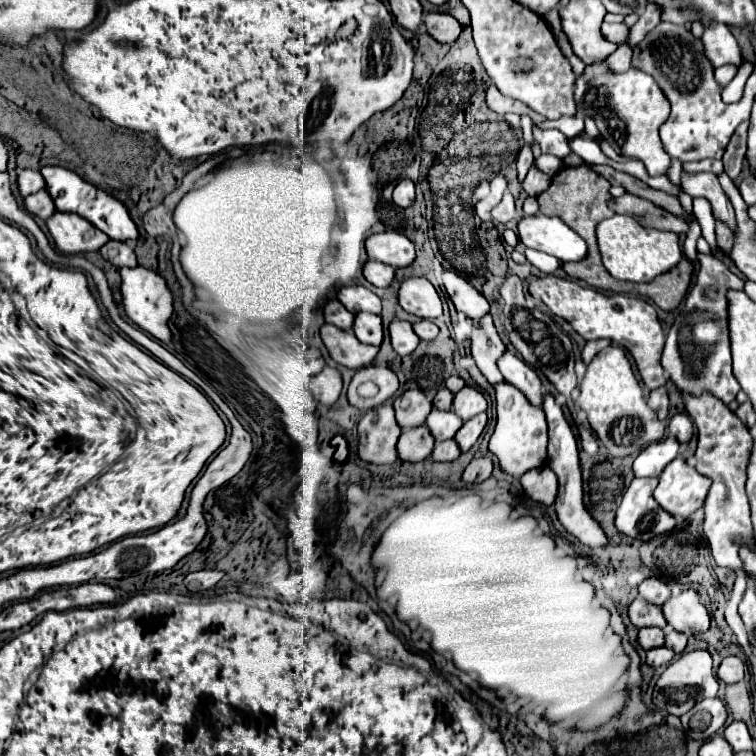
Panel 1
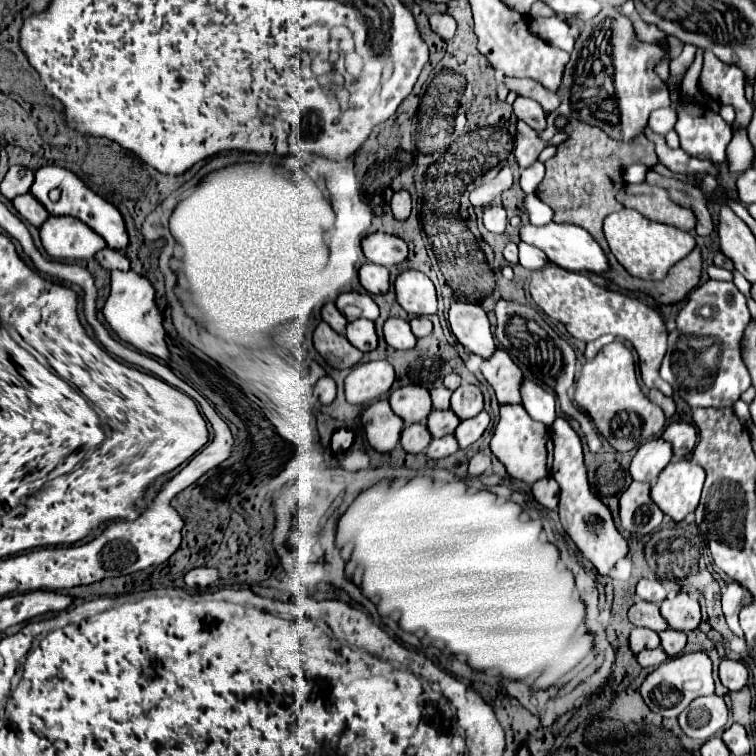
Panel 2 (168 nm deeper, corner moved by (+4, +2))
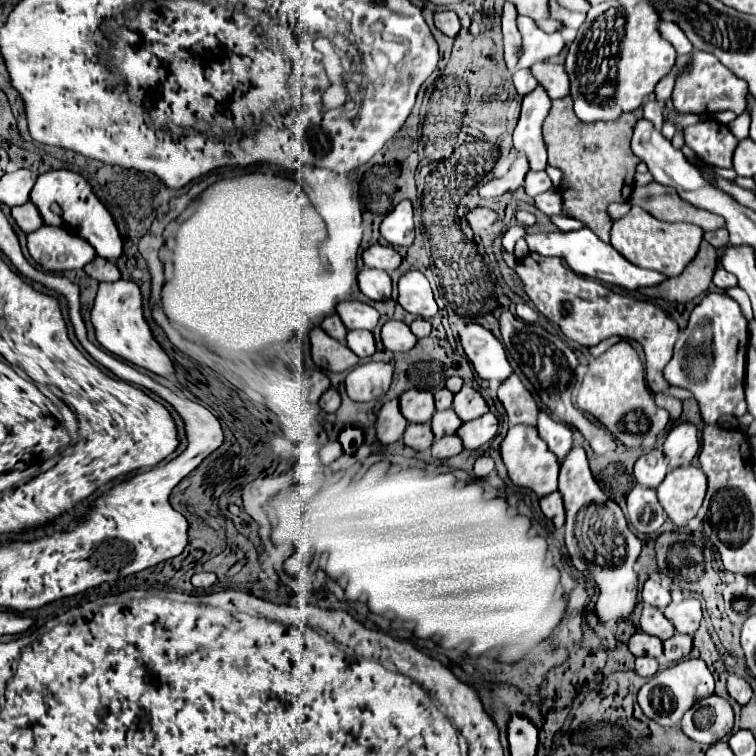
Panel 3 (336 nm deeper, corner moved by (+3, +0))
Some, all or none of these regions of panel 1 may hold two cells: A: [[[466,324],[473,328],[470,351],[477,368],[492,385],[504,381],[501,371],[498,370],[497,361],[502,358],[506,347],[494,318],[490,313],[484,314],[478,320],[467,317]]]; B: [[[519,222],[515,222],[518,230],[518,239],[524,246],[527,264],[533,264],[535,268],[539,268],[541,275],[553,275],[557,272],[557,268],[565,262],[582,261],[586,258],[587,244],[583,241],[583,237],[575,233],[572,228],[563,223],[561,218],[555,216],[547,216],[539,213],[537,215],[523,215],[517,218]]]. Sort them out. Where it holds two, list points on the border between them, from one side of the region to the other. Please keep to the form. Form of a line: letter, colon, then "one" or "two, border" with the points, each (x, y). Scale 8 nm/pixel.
A: one
B: two, border (526, 248), (529, 247), (549, 253), (561, 263)

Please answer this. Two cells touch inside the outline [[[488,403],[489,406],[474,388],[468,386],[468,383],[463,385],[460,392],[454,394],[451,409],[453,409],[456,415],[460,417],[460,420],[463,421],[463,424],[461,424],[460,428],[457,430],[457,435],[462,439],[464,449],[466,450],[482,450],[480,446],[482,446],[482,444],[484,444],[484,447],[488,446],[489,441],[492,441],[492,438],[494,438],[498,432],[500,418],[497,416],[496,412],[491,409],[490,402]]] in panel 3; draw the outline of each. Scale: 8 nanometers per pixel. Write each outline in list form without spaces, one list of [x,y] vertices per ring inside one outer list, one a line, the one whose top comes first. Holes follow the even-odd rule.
[[[465,383],[460,389],[460,392],[454,394],[451,409],[456,412],[456,415],[460,417],[460,420],[468,422],[470,420],[478,419],[480,416],[489,412],[491,404],[490,402],[488,403],[489,406],[474,388],[470,388],[468,383]]]
[[[490,409],[478,419],[463,422],[457,430],[457,435],[462,439],[464,449],[477,451],[482,450],[482,444],[484,447],[488,446],[489,441],[492,441],[498,432],[499,419],[496,412]]]

